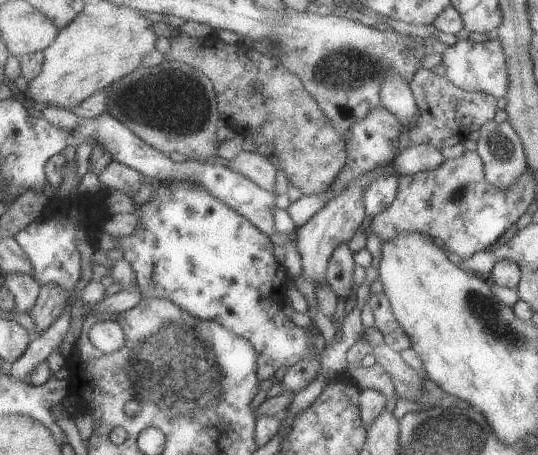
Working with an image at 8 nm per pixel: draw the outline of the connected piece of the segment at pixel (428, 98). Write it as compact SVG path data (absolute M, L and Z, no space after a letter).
M420 69L412 82L412 89L416 104L420 109L420 120L414 128L409 128L412 145L430 144L442 149L447 146L463 143L470 132L480 130L486 122L494 120L496 115L496 98L485 92L466 92L452 84L445 76L438 76L433 69Z

